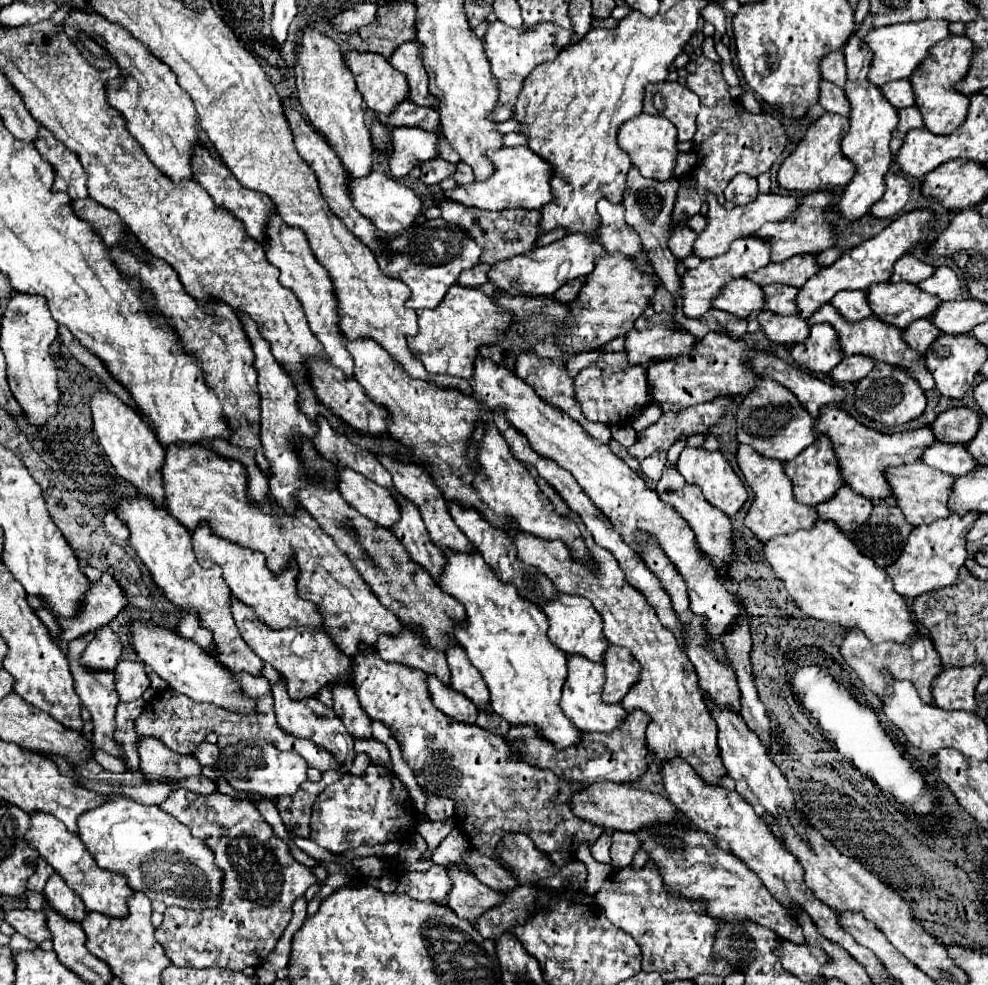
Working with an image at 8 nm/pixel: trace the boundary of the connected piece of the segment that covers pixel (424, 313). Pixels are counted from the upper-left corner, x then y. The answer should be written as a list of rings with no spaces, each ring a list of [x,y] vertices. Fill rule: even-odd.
[[[453,286],[445,294],[445,300],[433,310],[417,310],[419,332],[417,336],[409,336],[409,350],[417,356],[431,374],[449,374],[461,376],[465,380],[473,378],[473,362],[479,356],[479,346],[497,342],[507,326],[511,314],[493,304],[489,296],[475,288]]]

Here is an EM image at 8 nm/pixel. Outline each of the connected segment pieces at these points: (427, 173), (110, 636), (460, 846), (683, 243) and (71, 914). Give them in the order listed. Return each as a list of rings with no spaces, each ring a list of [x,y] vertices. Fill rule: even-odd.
[[[441,158],[437,160],[427,160],[425,164],[421,164],[421,180],[429,186],[435,186],[439,184],[441,180],[449,178],[455,174],[455,164],[451,162],[445,162]]]
[[[101,626],[95,630],[95,638],[85,648],[81,662],[87,668],[103,670],[103,668],[115,668],[119,656],[121,656],[119,636],[109,626]]]
[[[454,828],[451,833],[439,844],[435,854],[433,854],[433,862],[435,864],[447,867],[449,865],[456,865],[459,868],[471,872],[469,866],[462,859],[462,854],[470,846],[467,837],[462,834],[458,828]],[[439,852],[443,856],[439,856]]]
[[[675,226],[667,248],[673,252],[675,258],[685,258],[685,256],[693,254],[695,238],[697,238],[697,234],[693,230],[689,230],[687,226]]]
[[[57,872],[47,880],[45,890],[43,890],[47,902],[65,918],[71,918],[75,922],[81,922],[85,918],[85,904],[81,902],[81,898],[65,884],[65,880],[61,880],[61,876],[57,876]]]

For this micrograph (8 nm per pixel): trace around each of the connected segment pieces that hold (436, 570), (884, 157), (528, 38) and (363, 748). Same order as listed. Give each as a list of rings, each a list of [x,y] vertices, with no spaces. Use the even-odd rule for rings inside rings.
[[[395,494],[395,498],[401,508],[401,520],[395,524],[393,534],[405,546],[409,558],[413,562],[417,562],[421,568],[425,568],[429,572],[429,576],[435,580],[435,584],[439,584],[441,564],[445,564],[445,558],[431,544],[429,534],[425,532],[425,524],[421,520],[415,504],[409,504],[409,500],[405,500],[397,494]]]
[[[867,16],[865,22],[861,24],[859,32],[855,32],[849,40],[847,40],[847,48],[843,50],[845,54],[845,66],[847,66],[847,84],[845,84],[845,96],[851,102],[851,114],[849,114],[849,132],[845,134],[845,138],[841,140],[841,152],[847,160],[853,162],[855,166],[855,176],[853,180],[845,186],[841,200],[833,206],[835,212],[839,212],[843,218],[855,222],[861,216],[865,216],[869,212],[869,208],[881,200],[883,192],[885,192],[885,180],[883,176],[889,170],[889,164],[893,160],[893,154],[889,150],[889,142],[891,142],[891,132],[897,126],[897,108],[891,106],[883,96],[879,86],[873,86],[871,82],[867,82],[867,72],[869,72],[869,64],[871,64],[871,52],[867,48],[861,48],[861,38],[873,28],[873,16]]]
[[[495,20],[493,24],[489,24],[483,40],[485,40],[485,54],[487,60],[491,64],[491,74],[497,80],[497,88],[499,88],[499,98],[497,98],[497,106],[493,108],[493,112],[489,114],[489,120],[493,122],[503,122],[509,120],[513,116],[513,104],[521,92],[523,80],[533,72],[533,68],[537,64],[543,64],[547,60],[557,58],[557,54],[569,44],[573,36],[573,31],[559,28],[555,24],[537,24],[529,30],[525,28],[509,28],[503,22]]]
[[[373,738],[373,740],[355,740],[355,752],[357,752],[357,754],[365,752],[365,754],[369,754],[369,758],[371,758],[373,762],[391,766],[387,748],[385,748],[381,742],[377,742],[375,738]]]

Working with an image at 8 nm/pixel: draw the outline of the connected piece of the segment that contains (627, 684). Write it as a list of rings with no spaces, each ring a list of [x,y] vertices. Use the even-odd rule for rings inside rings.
[[[609,646],[605,654],[607,682],[603,686],[603,700],[607,704],[617,704],[625,698],[625,694],[639,680],[639,672],[641,672],[639,666],[641,664],[633,658],[633,654],[627,648]]]

